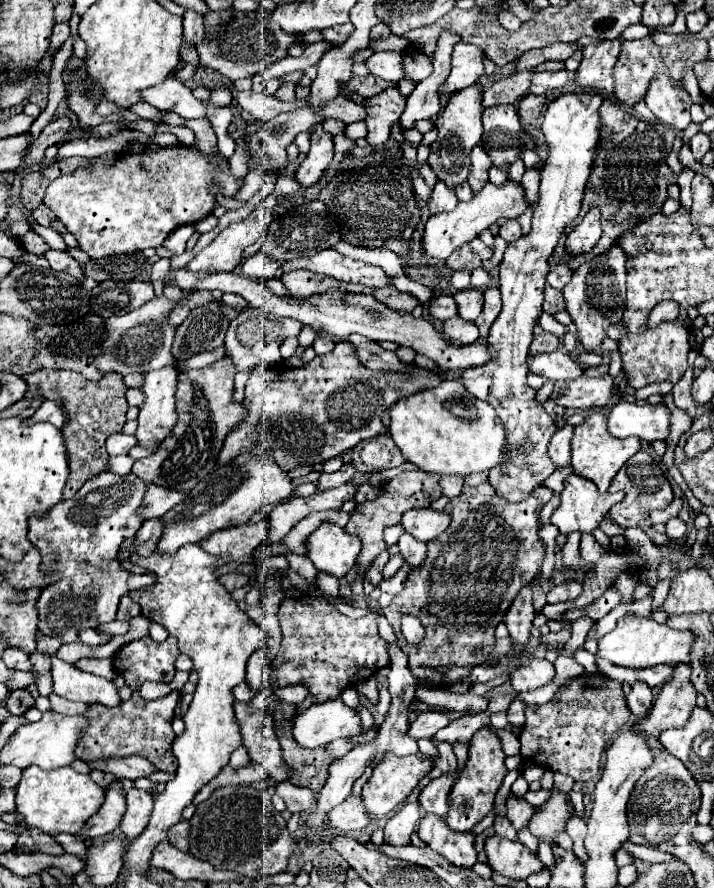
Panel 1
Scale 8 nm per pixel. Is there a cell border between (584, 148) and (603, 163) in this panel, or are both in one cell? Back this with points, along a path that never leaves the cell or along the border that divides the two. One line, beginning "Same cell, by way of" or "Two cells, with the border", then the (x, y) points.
Two cells, with the border (574, 221), (579, 216), (583, 204), (584, 190), (591, 174), (595, 153), (599, 144), (599, 109), (605, 97)

